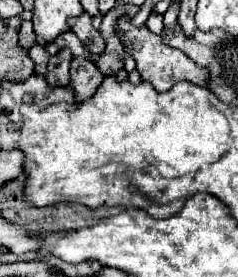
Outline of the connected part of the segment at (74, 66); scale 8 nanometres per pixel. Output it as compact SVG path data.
M75 57L71 63L71 89L75 93L75 103L91 99L91 95L101 85L103 75L95 63L89 63L85 57Z

